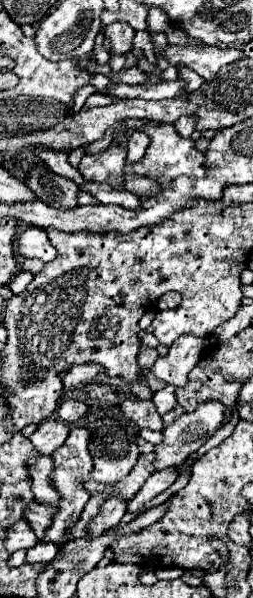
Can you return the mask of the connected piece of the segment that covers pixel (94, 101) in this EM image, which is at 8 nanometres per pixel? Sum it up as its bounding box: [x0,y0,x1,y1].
[82,93,118,111]

